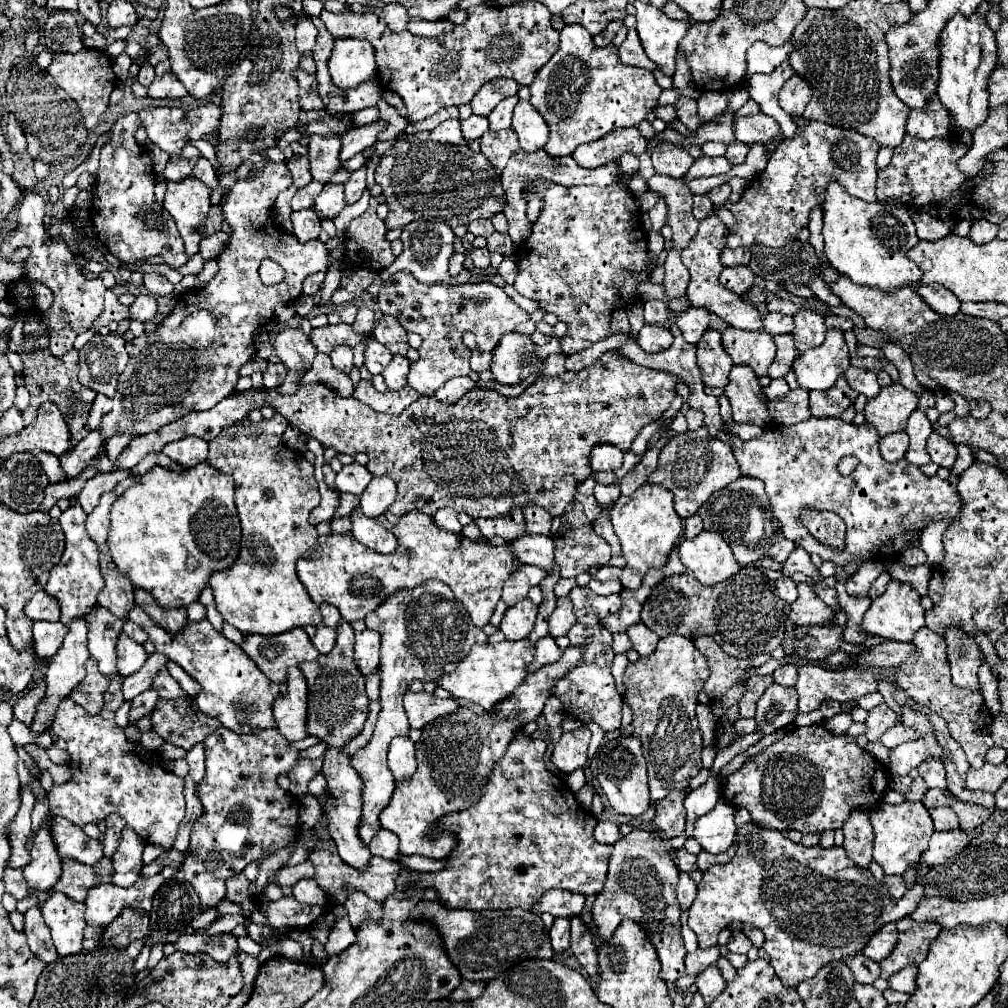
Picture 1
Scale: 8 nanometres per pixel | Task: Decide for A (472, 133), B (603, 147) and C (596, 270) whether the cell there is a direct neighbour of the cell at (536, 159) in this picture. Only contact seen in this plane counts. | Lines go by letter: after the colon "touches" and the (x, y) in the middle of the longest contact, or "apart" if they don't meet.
A: apart
B: touches (590, 168)
C: touches (565, 185)

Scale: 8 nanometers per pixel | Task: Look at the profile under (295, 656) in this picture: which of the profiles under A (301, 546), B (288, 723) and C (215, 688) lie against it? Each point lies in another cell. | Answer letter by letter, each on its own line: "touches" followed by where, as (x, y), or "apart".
A: touches (274, 634)
B: touches (287, 672)
C: touches (259, 668)

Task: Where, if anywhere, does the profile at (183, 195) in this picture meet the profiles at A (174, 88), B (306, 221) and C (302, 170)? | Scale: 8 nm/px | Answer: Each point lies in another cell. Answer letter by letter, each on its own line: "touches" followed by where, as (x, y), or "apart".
A: apart
B: apart
C: apart

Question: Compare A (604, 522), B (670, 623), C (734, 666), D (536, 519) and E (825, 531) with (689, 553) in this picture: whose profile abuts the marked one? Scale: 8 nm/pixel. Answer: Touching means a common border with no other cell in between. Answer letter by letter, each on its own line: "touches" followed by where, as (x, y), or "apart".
A: apart
B: touches (710, 585)
C: apart
D: apart
E: apart

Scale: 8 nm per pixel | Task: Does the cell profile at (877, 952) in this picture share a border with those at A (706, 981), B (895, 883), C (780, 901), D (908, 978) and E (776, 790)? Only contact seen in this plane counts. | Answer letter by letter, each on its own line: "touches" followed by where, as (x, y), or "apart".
A: apart
B: apart
C: touches (875, 932)
D: apart
E: apart

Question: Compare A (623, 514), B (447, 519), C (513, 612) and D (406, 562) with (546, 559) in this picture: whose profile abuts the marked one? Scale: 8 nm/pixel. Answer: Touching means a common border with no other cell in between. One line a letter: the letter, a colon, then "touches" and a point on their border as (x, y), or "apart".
A: apart
B: apart
C: apart
D: touches (511, 550)

